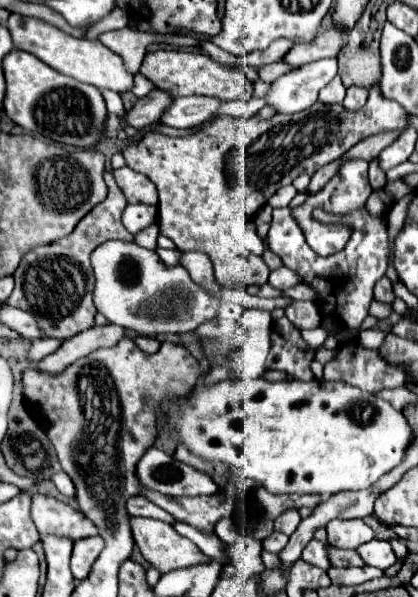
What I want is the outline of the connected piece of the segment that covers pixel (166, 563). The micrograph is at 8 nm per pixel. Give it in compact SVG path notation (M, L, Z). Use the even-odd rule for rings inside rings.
M130 516L130 528L142 556L162 574L208 560L192 540L180 536L166 522Z

